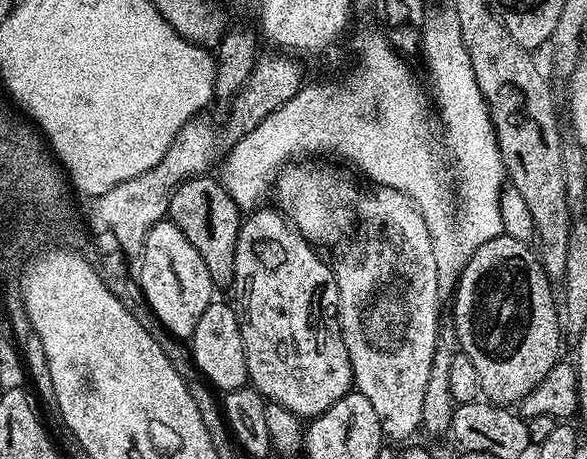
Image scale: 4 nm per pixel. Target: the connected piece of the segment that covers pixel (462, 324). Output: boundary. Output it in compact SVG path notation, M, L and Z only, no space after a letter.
M504 232L498 238L487 238L481 246L474 250L471 260L467 260L467 264L463 268L455 287L455 295L453 300L453 318L451 325L457 333L457 344L460 353L466 354L471 360L471 364L475 364L475 372L479 372L479 384L481 385L481 394L488 401L506 408L519 404L531 393L536 386L543 380L543 376L547 376L547 372L551 372L553 365L562 357L561 344L563 345L562 319L559 317L559 306L553 303L553 290L551 280L545 275L545 270L541 267L541 259L536 253L529 251L530 247L526 243L512 239L511 236Z

